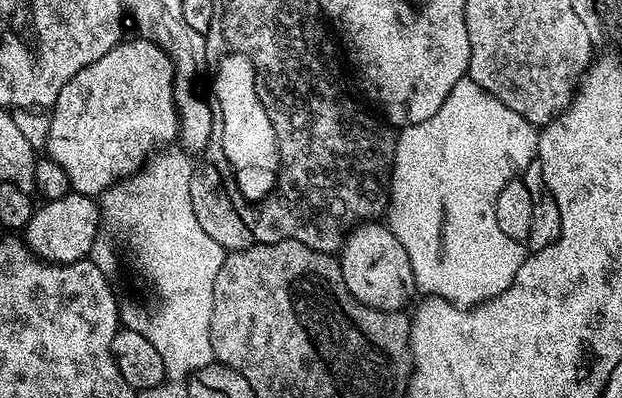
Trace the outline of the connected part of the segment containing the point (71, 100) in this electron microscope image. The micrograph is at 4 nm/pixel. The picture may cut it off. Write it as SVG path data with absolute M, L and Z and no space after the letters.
M139 36L133 39L133 42L121 41L113 50L106 52L106 56L98 56L94 64L82 68L64 85L56 105L51 107L46 154L55 160L62 172L66 172L68 185L75 193L103 195L121 175L127 176L141 169L153 149L152 142L159 138L177 137L178 119L172 100L172 62L155 42Z

